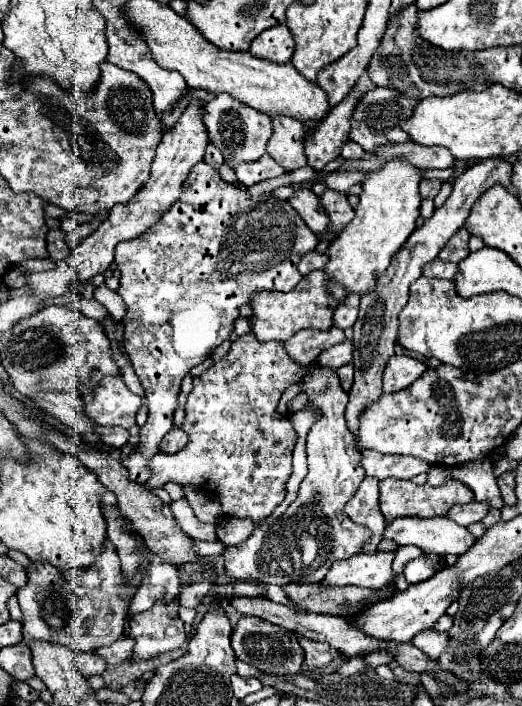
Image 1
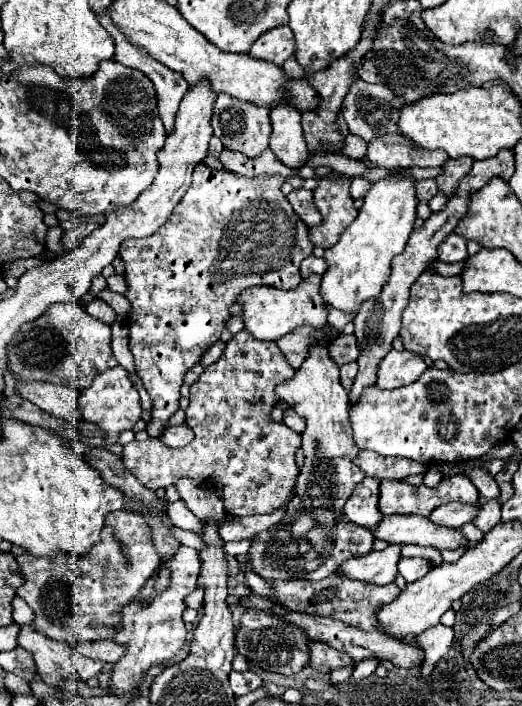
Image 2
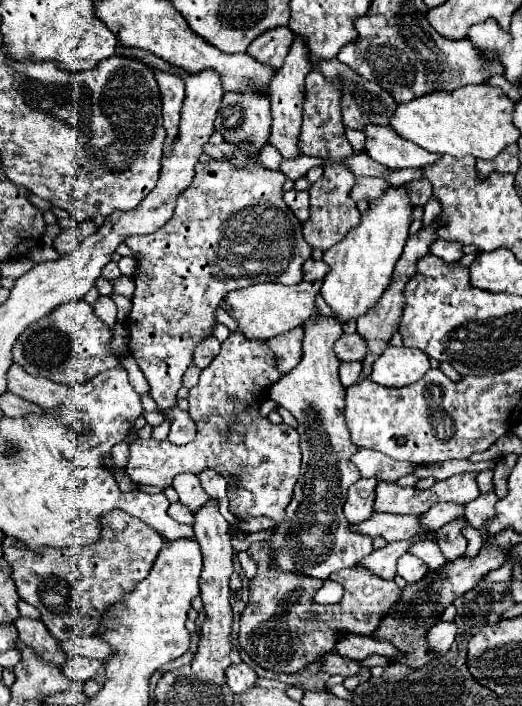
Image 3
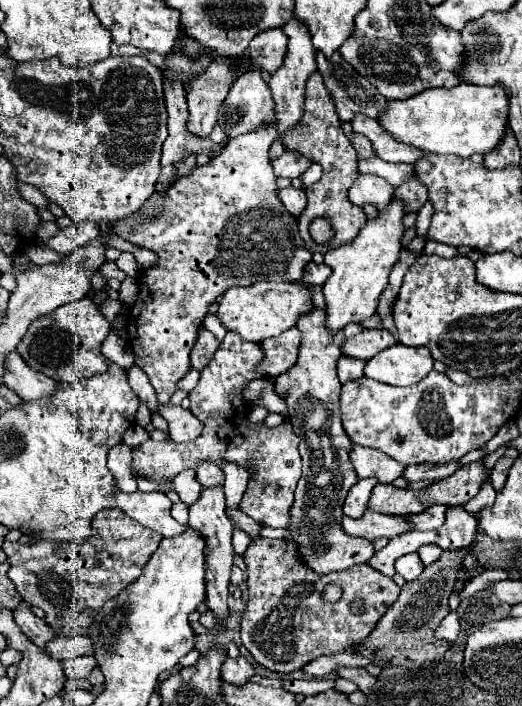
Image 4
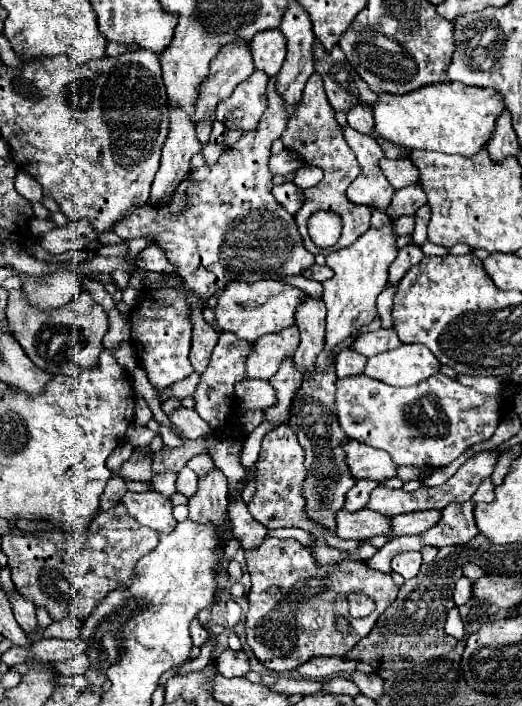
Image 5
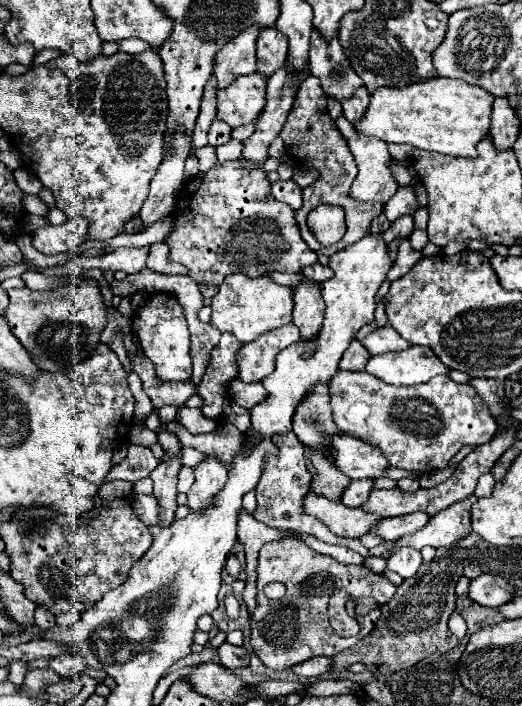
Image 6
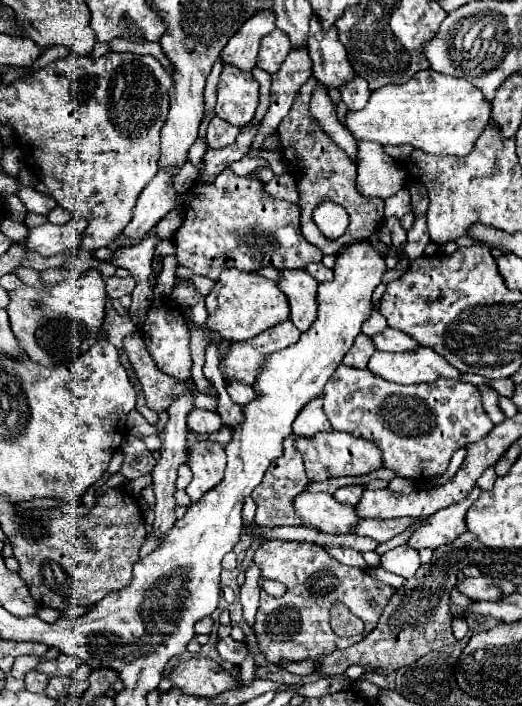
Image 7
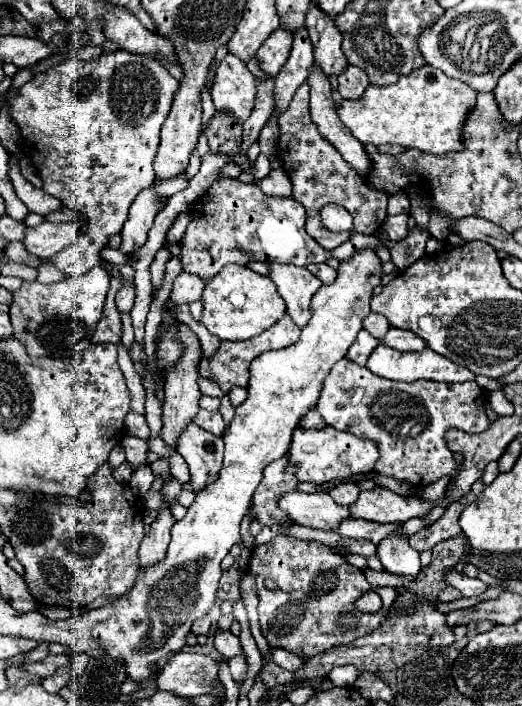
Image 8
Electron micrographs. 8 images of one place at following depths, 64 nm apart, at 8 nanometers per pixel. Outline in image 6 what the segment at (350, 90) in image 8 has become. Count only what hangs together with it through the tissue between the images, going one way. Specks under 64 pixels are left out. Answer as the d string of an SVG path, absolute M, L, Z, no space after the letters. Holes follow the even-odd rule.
M362 86L356 90L356 94L350 98L350 100L344 100L342 102L342 108L344 108L344 118L350 122L350 124L356 124L356 120L360 120L360 116L366 112L368 108L368 90Z

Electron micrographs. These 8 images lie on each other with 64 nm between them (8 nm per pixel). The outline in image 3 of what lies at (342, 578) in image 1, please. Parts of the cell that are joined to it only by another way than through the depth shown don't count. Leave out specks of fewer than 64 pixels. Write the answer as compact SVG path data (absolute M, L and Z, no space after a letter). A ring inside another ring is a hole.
M412 540L390 542L382 550L374 550L358 566L366 568L368 572L372 572L372 574L376 574L376 576L380 576L384 580L394 580L394 576L396 576L396 562L412 544L414 544Z

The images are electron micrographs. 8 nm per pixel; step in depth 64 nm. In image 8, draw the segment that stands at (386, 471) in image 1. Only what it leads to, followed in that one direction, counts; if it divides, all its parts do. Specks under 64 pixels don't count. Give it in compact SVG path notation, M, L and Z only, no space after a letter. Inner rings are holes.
M326 426L324 430L304 430L296 428L292 436L292 448L290 448L290 458L296 462L296 468L290 468L298 480L302 482L330 482L334 478L348 478L352 474L364 474L372 472L378 460L378 448L372 444L372 440L362 440L356 438L348 432L334 430L332 426Z

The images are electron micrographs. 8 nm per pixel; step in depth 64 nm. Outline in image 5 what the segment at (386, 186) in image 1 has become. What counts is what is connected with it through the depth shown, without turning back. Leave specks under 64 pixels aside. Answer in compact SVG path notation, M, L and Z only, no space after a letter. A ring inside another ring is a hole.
M390 222L382 228L368 228L368 232L364 232L352 246L340 248L330 256L326 256L326 266L334 270L334 276L322 282L324 286L322 300L328 308L328 318L326 318L326 346L324 352L318 356L316 368L324 370L332 348L344 338L348 338L352 330L362 328L376 318L376 298L386 288L388 266L394 262L396 254L398 254L396 234Z

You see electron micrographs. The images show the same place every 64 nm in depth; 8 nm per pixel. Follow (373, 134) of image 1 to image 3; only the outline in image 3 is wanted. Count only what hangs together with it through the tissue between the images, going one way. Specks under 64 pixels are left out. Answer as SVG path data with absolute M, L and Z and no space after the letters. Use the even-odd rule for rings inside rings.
M338 58L320 62L318 68L328 80L340 80L342 82L342 120L344 120L344 126L348 126L352 130L364 130L364 124L388 126L388 120L398 106L398 102L392 98L390 92L380 88L380 84L376 84L376 82L364 80L352 68L342 64Z

